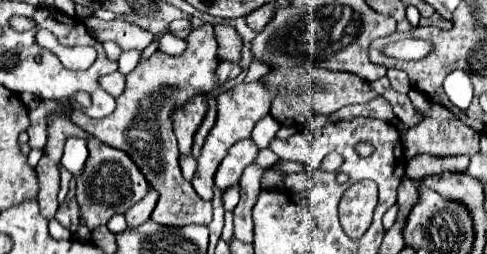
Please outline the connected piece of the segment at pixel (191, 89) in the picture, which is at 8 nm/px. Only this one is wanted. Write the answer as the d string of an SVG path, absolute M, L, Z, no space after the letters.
M203 23L185 37L187 49L177 55L165 55L155 51L151 57L143 59L125 79L125 91L117 97L117 109L103 117L93 119L83 111L71 105L69 99L59 99L59 105L71 107L69 119L87 131L91 137L125 151L133 163L141 169L151 189L159 193L159 201L151 213L151 219L165 227L183 227L183 225L209 225L213 217L211 203L203 201L183 177L179 169L179 149L177 137L173 135L171 113L181 109L193 95L209 95L219 89L215 71L217 71L217 39L213 35L213 25Z

